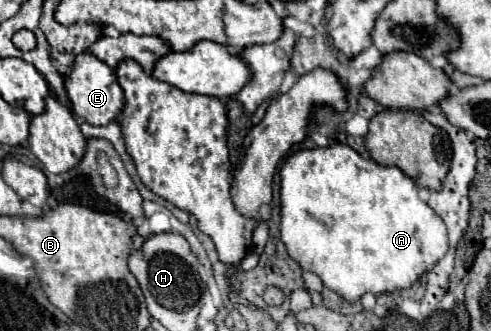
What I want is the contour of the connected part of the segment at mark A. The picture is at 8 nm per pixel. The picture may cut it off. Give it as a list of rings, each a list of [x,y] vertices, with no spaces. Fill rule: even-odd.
[[[348,144],[298,150],[284,162],[280,178],[280,240],[302,270],[318,274],[326,288],[332,288],[346,300],[358,300],[366,292],[380,294],[410,288],[420,274],[428,272],[448,250],[446,226],[438,214],[418,198],[416,184],[400,168],[386,168],[374,160],[364,160]]]

